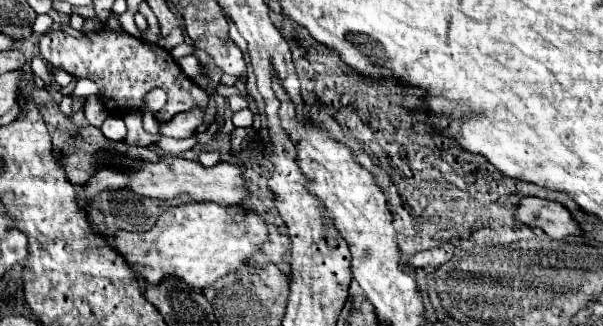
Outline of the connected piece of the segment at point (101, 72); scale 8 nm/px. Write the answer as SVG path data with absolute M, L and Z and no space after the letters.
M106 27L96 33L86 33L82 39L76 39L66 31L48 31L40 37L40 55L52 67L70 71L76 77L88 77L96 81L96 85L100 87L98 95L102 97L110 115L124 115L128 109L140 107L142 97L152 87L162 87L168 93L166 107L156 115L162 123L170 121L176 113L190 111L196 105L208 105L208 95L182 73L182 69L166 49L126 33L110 31Z

